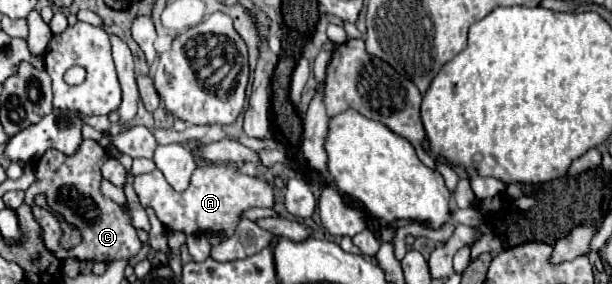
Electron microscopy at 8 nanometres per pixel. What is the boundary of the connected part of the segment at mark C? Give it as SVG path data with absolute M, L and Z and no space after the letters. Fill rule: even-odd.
M83 140L75 156L63 156L61 152L47 150L35 164L35 182L25 192L25 202L33 202L37 194L45 194L51 210L63 216L69 224L77 226L83 234L81 244L67 250L67 258L77 260L117 260L137 256L141 250L141 240L133 228L131 216L125 208L119 208L113 200L105 198L99 190L101 186L101 166L107 162L109 154L103 146L93 140Z

